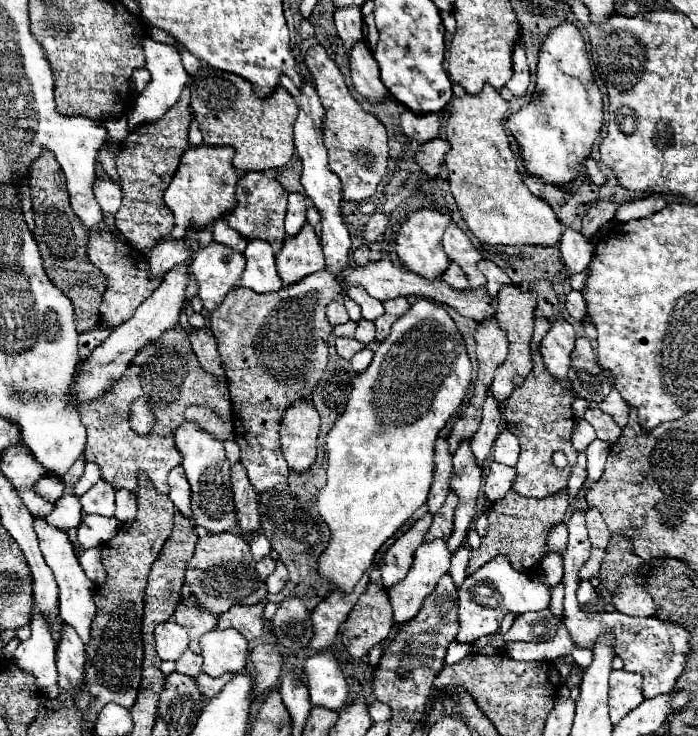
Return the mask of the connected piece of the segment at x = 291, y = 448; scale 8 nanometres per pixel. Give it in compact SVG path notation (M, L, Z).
M307 403L291 405L281 421L281 445L289 467L303 473L315 463L319 413Z

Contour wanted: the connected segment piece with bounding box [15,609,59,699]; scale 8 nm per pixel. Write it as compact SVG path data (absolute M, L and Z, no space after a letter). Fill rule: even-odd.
M31 611L31 637L25 643L19 643L15 661L21 669L35 675L39 689L55 699L59 693L57 685L57 669L55 669L55 639L51 635L49 623L39 615L39 611Z

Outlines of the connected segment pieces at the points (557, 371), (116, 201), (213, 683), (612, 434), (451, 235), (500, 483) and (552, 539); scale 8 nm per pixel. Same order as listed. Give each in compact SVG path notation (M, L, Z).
M563 317L553 321L551 331L541 341L541 355L547 369L565 385L567 385L567 369L571 367L573 343L575 343L575 331Z
M97 177L93 183L95 197L105 213L117 213L121 205L121 187L111 177Z
M199 673L199 675L195 677L195 683L197 683L201 695L205 695L205 697L215 697L215 695L219 693L219 689L223 689L223 685L225 685L231 677L233 677L233 673L223 675L223 677L217 677L217 679L215 679L215 677L209 677L209 675L205 675L205 673Z
M595 407L595 409L589 409L589 411L585 413L585 419L595 427L597 439L607 441L609 445L613 445L613 443L619 439L619 435L621 435L621 427L619 427L619 425L613 427L613 419L611 419L611 415L603 413L601 409L597 409L597 407Z
M451 223L447 239L445 239L445 251L449 255L451 261L455 261L467 275L469 285L479 289L485 287L485 275L477 269L477 263L483 259L481 253L475 249L475 245L471 243L471 239L455 227L455 223Z
M493 461L489 465L489 473L487 473L485 485L483 485L485 497L489 501L501 499L511 489L513 479L515 479L515 469L513 467L507 467L507 465L501 465L501 463Z
M563 523L551 529L549 539L547 539L547 549L549 549L549 553L553 553L553 551L561 553L567 549L567 527Z

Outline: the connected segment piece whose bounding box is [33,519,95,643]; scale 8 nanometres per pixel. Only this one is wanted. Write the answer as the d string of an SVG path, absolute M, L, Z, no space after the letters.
M35 519L33 526L39 543L41 543L41 551L43 551L45 563L57 575L57 585L59 585L59 617L65 623L69 623L77 631L77 635L87 643L89 641L89 627L91 627L91 621L95 617L93 583L87 579L87 575L83 575L83 569L79 567L79 561L75 557L73 545L71 545L69 537L61 529L55 529L55 527L47 525L44 519Z

